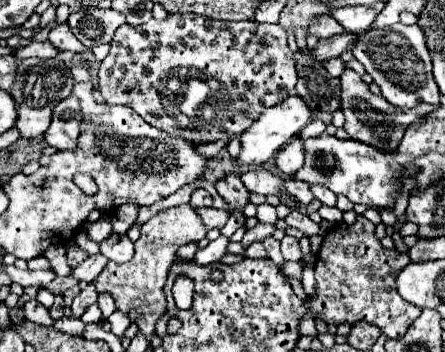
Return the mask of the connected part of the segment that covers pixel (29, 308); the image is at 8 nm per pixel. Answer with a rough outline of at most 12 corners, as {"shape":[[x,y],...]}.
{"shape":[[29,300],[23,306],[25,318],[51,326],[53,318],[49,310],[37,300]]}

